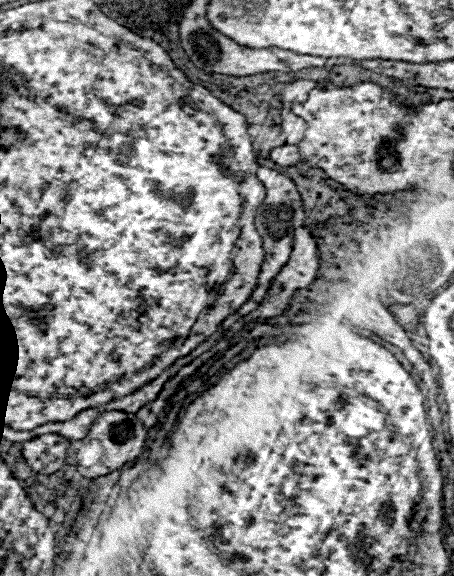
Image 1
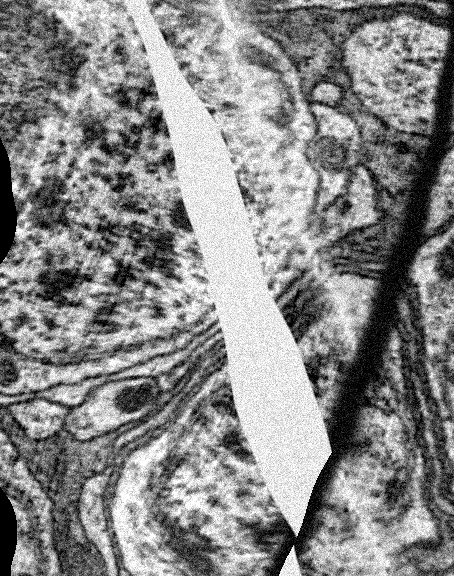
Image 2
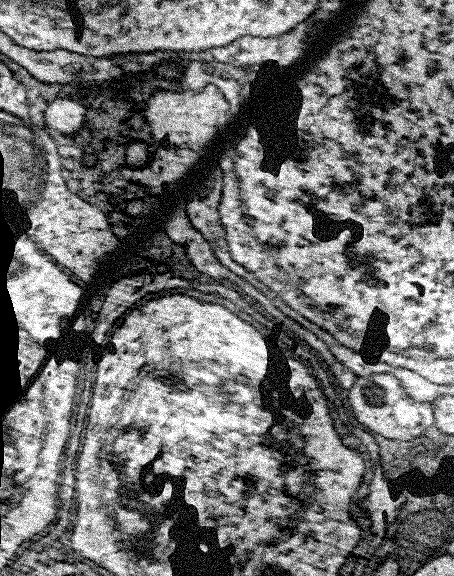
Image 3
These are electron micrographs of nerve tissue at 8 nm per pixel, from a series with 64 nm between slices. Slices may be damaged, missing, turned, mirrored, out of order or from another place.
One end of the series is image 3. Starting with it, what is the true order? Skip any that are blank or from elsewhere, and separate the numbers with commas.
3, 1, 2

